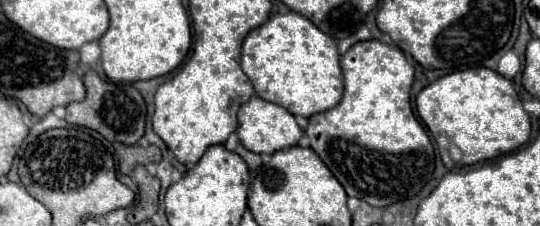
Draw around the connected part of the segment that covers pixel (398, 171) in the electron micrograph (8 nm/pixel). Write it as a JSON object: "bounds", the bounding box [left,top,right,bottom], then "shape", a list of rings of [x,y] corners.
{"bounds":[306,40,435,206],"shape":[[[379,40],[356,42],[340,58],[340,68],[344,76],[344,96],[336,108],[310,116],[310,124],[306,128],[310,148],[338,178],[348,196],[356,196],[370,206],[390,206],[394,202],[416,196],[434,172],[435,154],[432,142],[414,118],[411,106],[410,90],[414,82],[414,68],[408,64],[400,48],[382,44]]]}

